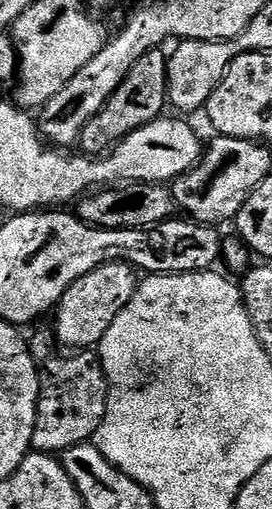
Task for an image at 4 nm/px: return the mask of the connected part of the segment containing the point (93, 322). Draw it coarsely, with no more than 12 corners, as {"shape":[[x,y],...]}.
{"shape":[[128,263],[79,277],[55,308],[58,344],[96,348],[137,291]]}

